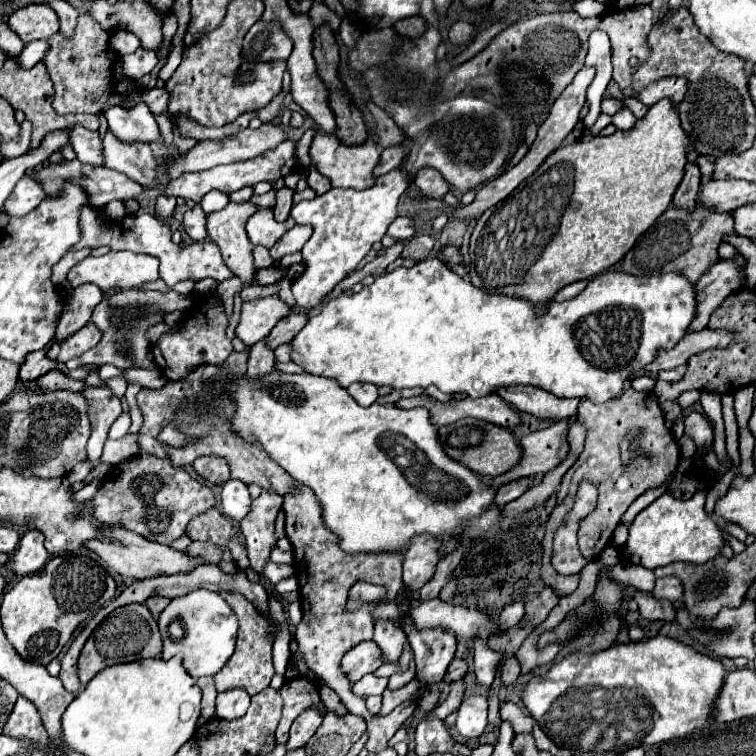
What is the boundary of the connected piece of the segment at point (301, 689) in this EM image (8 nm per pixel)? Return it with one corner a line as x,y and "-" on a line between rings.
294,678
294,680
284,682
280,688
280,694
284,700
284,712
276,728
276,740
278,744
284,744
288,740
288,730
294,718
306,708
312,708
312,706
322,708
322,700
318,694
318,686
308,682
306,678

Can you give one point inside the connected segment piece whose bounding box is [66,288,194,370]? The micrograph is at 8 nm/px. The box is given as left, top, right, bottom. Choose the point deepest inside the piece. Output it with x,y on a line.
123,319

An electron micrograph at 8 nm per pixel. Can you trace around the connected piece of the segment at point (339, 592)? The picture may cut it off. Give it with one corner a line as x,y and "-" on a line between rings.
296,482
300,492
288,492
284,496
282,510
286,512
286,538
294,546
294,570
296,578
300,584
300,600
302,600
302,610
304,618
296,628
296,644
298,652
302,654
302,660
306,668
320,678
326,686
330,686
342,700
342,704
348,708
352,714
360,714
368,722
368,732
370,738
366,742
366,748
376,754
388,746
388,740
394,736
394,732
412,716
416,702
408,700
400,704
396,710
392,710
386,718
374,718
364,704
364,698
354,694
350,688
350,682
346,676
340,672
340,660
342,656
358,642
362,640
372,640
374,632
374,622
370,608
362,608
356,614
346,614
346,598
348,590
356,580
372,582
372,584
384,584
388,586
388,598
398,596
402,588
402,554
346,554
338,548
338,540
332,532
328,532
320,520
320,504
314,496
314,492

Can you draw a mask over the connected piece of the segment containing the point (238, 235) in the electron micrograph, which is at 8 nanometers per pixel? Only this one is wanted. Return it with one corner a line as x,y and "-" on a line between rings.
228,202
226,208
206,216
208,238
218,244
226,266
232,272
236,272
236,276
244,284
250,284
256,272
254,262
252,262
254,246
248,240
244,226
246,226
246,220
258,210
260,208
252,202
242,202
242,204

